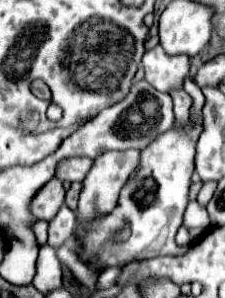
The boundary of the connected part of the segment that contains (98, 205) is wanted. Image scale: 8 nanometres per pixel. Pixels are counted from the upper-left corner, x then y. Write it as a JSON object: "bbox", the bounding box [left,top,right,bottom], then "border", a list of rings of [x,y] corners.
{"bbox":[77,150,139,222],"border":[[[125,150],[125,152],[105,152],[93,160],[93,168],[89,170],[89,176],[83,180],[81,196],[79,196],[79,208],[77,208],[77,218],[81,222],[87,222],[95,216],[109,214],[119,198],[119,190],[125,186],[129,174],[137,168],[139,162],[139,150]]]}

